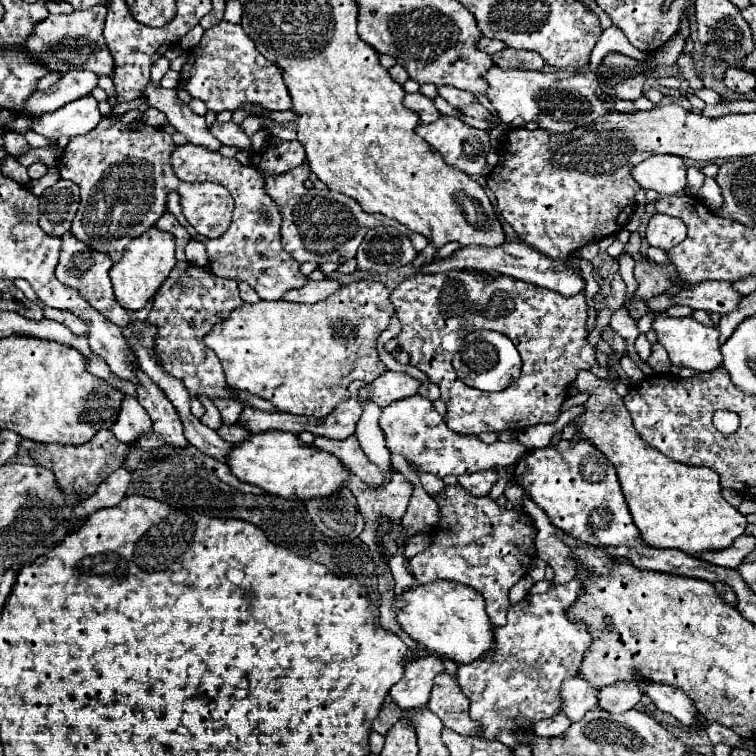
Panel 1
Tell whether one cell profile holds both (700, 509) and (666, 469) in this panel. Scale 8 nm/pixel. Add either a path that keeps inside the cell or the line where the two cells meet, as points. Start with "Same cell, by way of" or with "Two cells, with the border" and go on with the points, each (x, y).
Same cell, by way of (696, 510), (675, 507), (673, 477)

